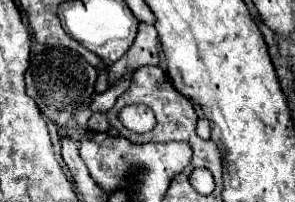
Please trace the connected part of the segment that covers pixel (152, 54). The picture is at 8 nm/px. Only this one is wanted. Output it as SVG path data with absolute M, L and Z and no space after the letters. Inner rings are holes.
M140 24L138 26L138 36L130 50L110 68L110 82L120 78L128 70L136 70L146 64L158 64L158 34L156 28L150 24Z

